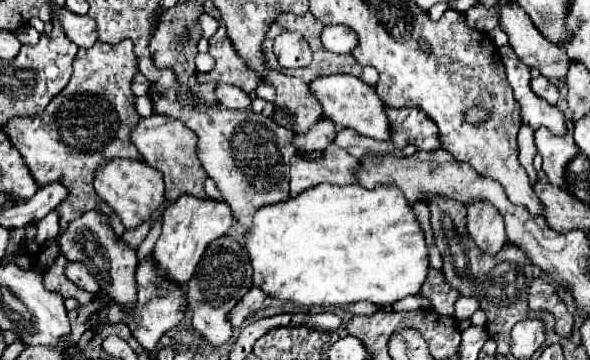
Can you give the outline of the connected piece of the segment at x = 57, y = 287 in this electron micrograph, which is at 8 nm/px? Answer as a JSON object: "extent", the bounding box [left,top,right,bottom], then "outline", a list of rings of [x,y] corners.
{"extent":[43,255,91,305],"outline":[[[59,255],[57,261],[53,263],[53,267],[49,267],[47,273],[43,275],[43,285],[49,291],[61,293],[65,299],[67,297],[75,297],[81,305],[83,303],[89,303],[91,301],[91,293],[87,293],[85,289],[81,289],[75,283],[71,283],[67,279],[67,275],[65,275],[65,267],[67,267],[67,259],[63,259],[63,255]]]}

